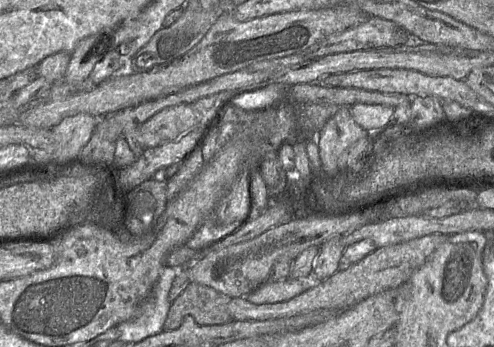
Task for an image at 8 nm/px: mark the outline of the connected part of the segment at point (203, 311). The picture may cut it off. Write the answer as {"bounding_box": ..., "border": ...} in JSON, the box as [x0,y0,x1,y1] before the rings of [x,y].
{"bounding_box":[163,283,231,331],"border":[[[190,283],[185,291],[171,303],[167,318],[163,325],[164,331],[179,328],[186,317],[191,317],[199,325],[220,325],[231,320],[229,302],[231,298],[212,287],[199,283]]]}

